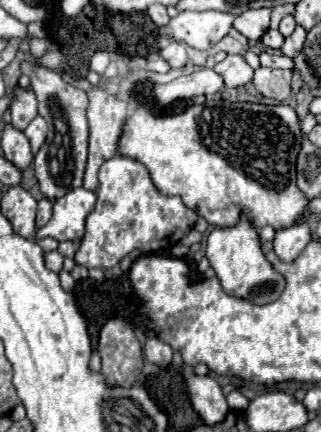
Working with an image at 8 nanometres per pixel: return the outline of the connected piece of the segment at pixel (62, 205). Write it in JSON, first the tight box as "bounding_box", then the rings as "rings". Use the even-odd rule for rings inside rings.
{"bounding_box":[36,187,96,241],"rings":[[[84,187],[72,189],[54,201],[52,219],[36,231],[36,239],[52,237],[56,241],[78,241],[84,237],[84,221],[96,203],[96,195]]]}

